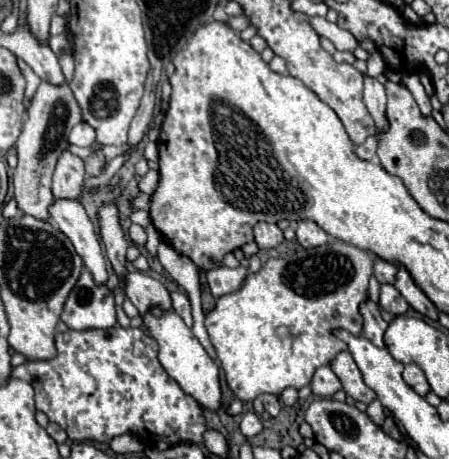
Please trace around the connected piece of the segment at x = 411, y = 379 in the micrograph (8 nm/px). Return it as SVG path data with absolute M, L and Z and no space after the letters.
M408 364L408 366L404 368L404 374L402 374L402 376L404 376L406 384L414 388L416 394L420 394L420 396L426 396L426 394L428 394L428 390L430 390L428 380L426 380L424 372L422 372L416 364Z

